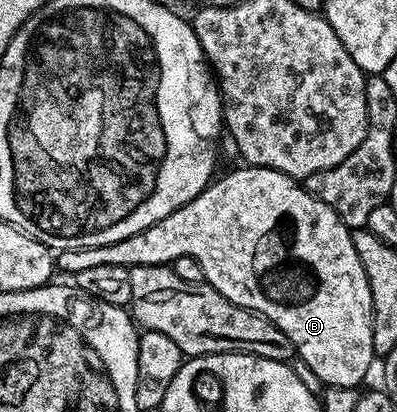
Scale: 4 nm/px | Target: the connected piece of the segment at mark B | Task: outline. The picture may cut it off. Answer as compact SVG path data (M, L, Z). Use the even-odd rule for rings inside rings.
M256 167L240 168L235 170L234 173L227 174L226 177L218 176L212 183L206 185L204 191L198 197L191 199L183 207L171 211L171 215L167 215L167 219L163 219L159 223L155 223L151 227L139 231L139 235L131 235L127 239L119 239L110 245L87 247L86 249L60 250L55 257L56 268L60 272L62 269L65 273L76 275L84 271L87 267L99 267L100 265L123 265L126 267L132 267L134 265L169 265L180 257L190 257L191 259L195 259L195 263L199 263L199 267L203 267L203 275L212 289L219 291L231 303L235 303L244 309L249 309L252 313L260 313L268 321L275 323L275 327L279 327L279 331L283 331L287 335L287 339L291 339L296 356L301 358L304 363L307 363L311 367L311 371L326 386L360 386L362 384L360 381L368 375L369 368L372 367L373 361L375 362L373 344L371 343L373 300L371 299L371 287L367 283L367 275L363 271L363 263L355 251L355 243L353 242L351 230L341 222L339 215L335 215L335 211L331 211L331 207L327 207L327 203L323 203L319 199L312 197L305 189L304 184L298 183L294 178L288 177L285 173L280 173L274 169L258 169Z

